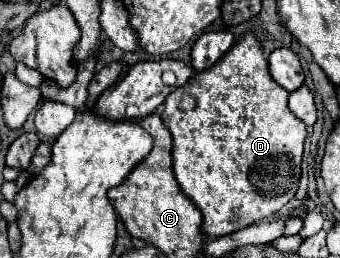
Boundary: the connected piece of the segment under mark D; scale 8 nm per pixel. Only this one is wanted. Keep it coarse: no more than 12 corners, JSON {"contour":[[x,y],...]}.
{"contour":[[244,33],[176,87],[172,169],[224,237],[274,217],[306,125]]}

